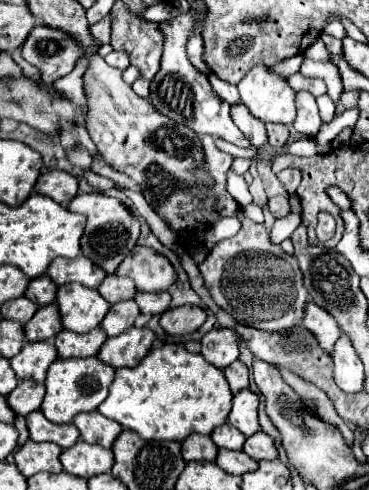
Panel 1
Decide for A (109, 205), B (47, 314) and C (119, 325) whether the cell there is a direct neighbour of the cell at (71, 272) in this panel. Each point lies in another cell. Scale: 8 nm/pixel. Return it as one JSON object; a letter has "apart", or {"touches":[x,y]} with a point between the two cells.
{"A":{"touches":[95,263]},"B":"apart","C":"apart"}

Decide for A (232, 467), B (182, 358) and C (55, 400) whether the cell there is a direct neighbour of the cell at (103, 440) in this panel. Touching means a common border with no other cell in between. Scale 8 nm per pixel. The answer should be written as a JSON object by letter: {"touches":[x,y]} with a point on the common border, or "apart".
{"A":"apart","B":{"touches":[110,418]},"C":{"touches":[82,412]}}

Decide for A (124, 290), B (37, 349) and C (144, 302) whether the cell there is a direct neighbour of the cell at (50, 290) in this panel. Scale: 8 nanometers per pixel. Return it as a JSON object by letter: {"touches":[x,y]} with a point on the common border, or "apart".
{"A":"apart","B":"apart","C":"apart"}

